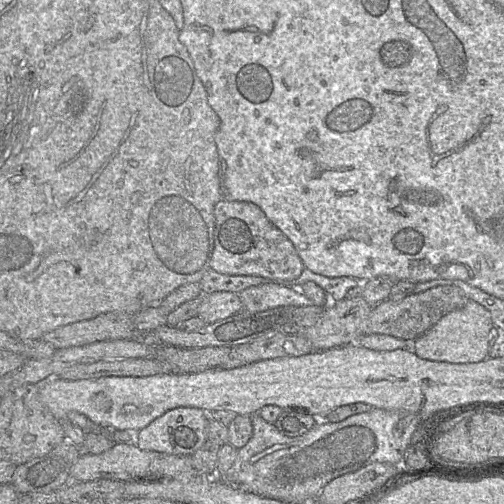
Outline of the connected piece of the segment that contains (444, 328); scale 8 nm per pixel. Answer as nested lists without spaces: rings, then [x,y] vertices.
[[[469,299],[464,307],[443,316],[424,334],[410,342],[406,348],[424,360],[448,363],[476,363],[488,358],[492,319],[490,313],[474,300]]]

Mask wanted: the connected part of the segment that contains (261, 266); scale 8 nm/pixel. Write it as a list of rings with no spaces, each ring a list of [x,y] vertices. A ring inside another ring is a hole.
[[[220,200],[214,208],[214,248],[210,258],[211,269],[227,275],[255,275],[277,284],[291,284],[300,277],[304,264],[293,243],[275,227],[265,213],[254,203]]]

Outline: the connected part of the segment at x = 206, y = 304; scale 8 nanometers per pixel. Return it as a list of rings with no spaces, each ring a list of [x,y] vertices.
[[[218,291],[212,294],[202,294],[202,302],[197,316],[206,324],[212,324],[242,310],[243,305],[238,293]]]

